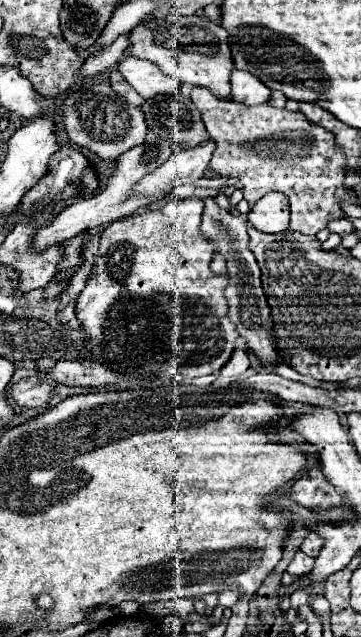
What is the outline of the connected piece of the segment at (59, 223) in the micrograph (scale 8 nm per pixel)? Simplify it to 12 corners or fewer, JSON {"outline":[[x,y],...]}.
{"outline":[[155,132],[117,158],[101,194],[67,206],[37,230],[47,248],[143,210],[129,198],[173,148]]}

